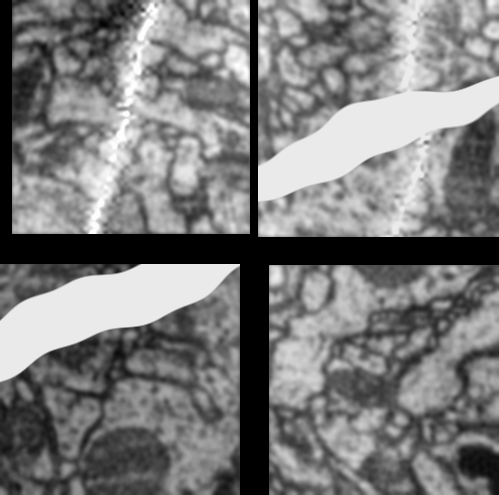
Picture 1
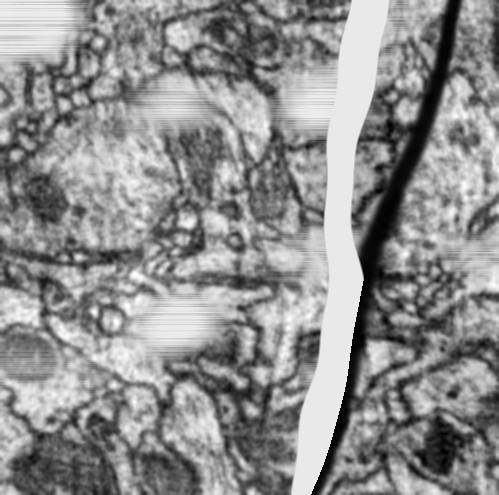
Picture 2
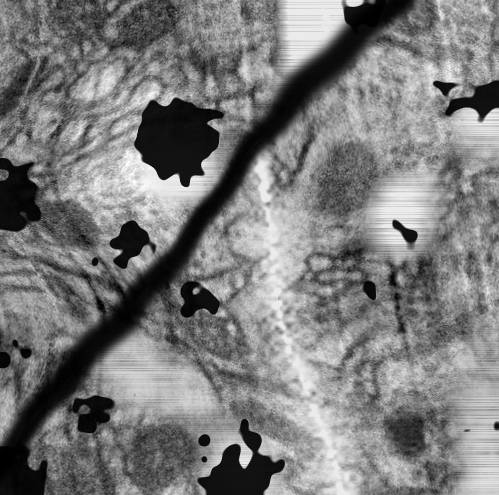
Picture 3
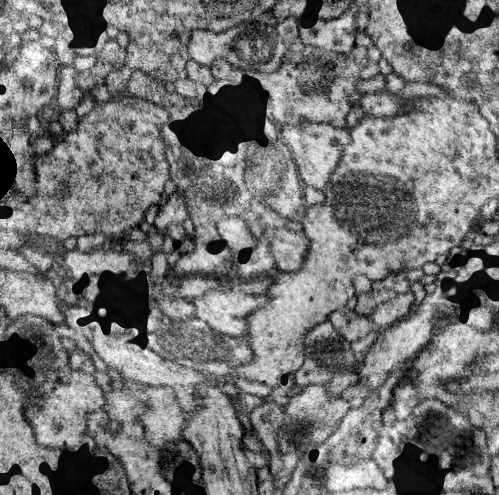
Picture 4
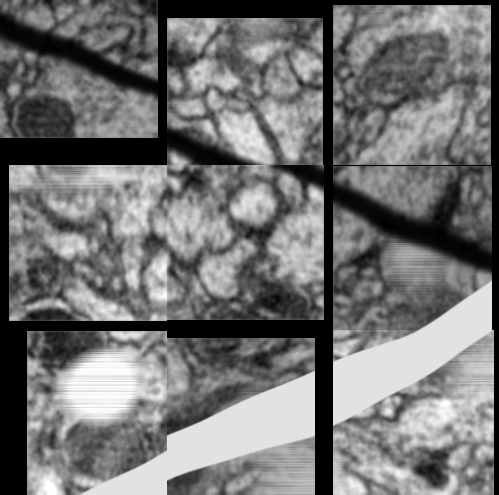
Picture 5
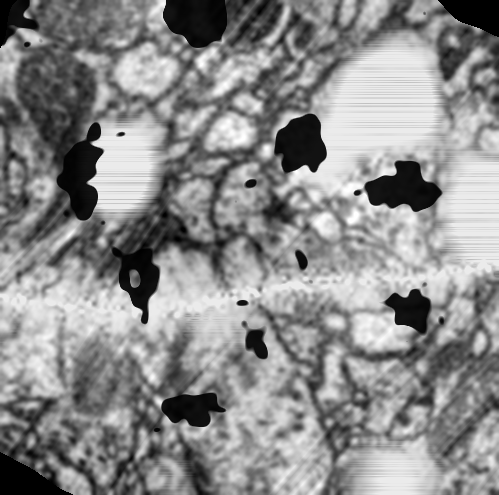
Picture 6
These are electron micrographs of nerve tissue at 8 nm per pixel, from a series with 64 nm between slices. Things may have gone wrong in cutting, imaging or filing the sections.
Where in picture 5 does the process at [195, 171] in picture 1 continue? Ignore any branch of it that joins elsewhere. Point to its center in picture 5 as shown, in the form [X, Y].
[146, 382]

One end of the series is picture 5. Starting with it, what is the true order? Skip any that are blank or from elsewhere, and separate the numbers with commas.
5, 6, 3, 2, 4, 1

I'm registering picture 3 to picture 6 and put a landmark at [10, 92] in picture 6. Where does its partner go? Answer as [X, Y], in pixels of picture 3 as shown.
[190, 485]

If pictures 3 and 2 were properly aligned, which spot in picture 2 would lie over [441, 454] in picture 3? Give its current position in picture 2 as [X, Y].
[470, 483]

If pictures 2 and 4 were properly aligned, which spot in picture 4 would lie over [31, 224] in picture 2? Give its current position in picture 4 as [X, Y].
[46, 213]

